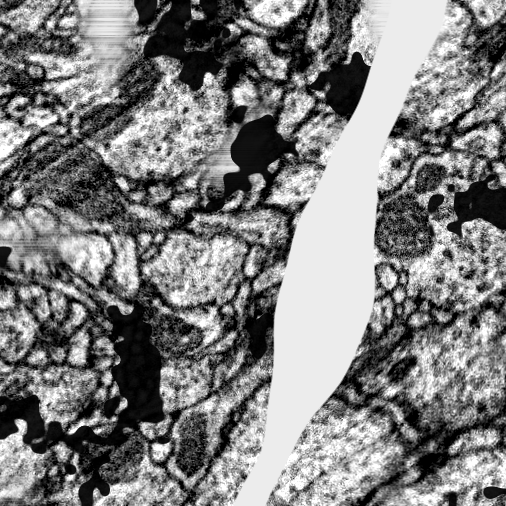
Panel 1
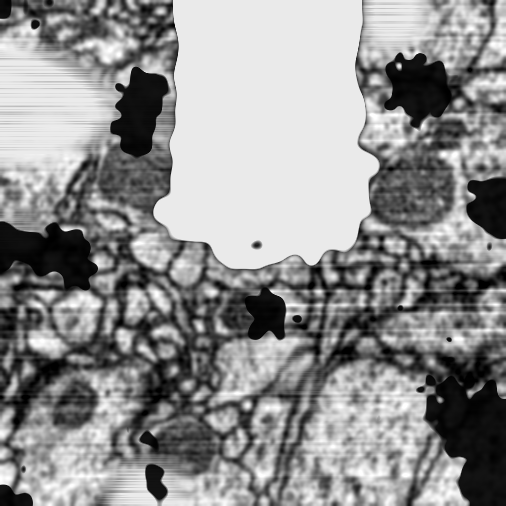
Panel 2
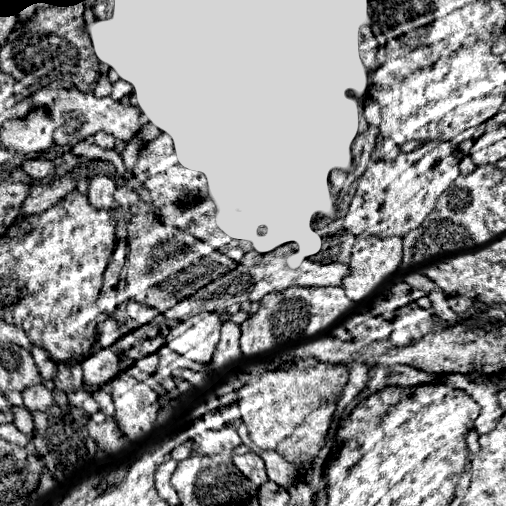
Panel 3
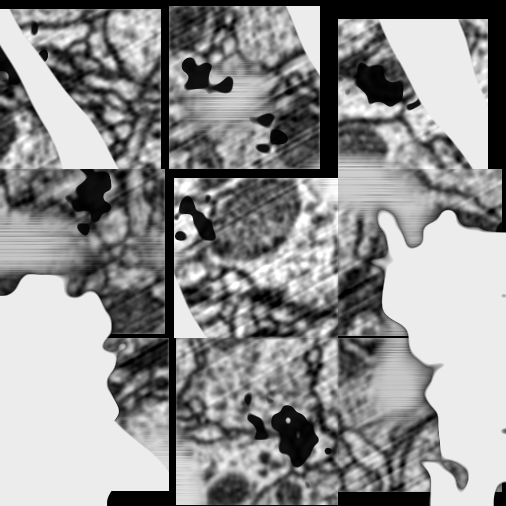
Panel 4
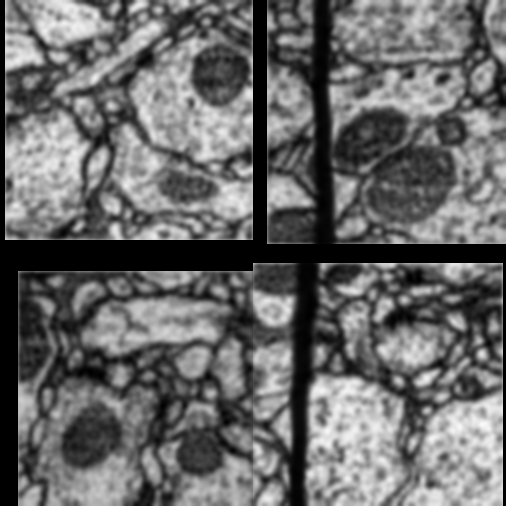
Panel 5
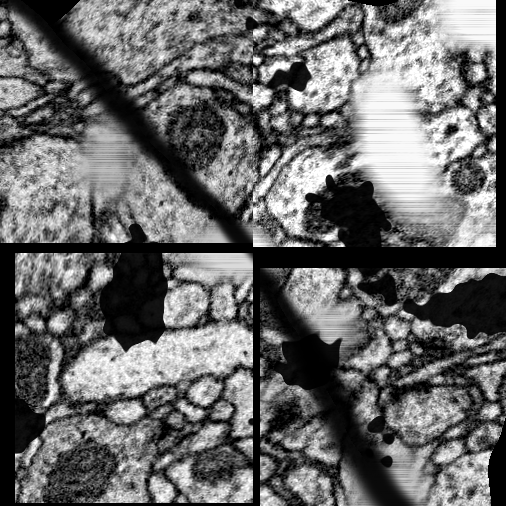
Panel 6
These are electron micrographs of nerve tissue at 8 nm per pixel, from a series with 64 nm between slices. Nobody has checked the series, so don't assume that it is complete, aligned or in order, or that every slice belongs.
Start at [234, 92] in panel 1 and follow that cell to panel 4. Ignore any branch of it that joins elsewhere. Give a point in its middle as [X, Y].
[123, 131]

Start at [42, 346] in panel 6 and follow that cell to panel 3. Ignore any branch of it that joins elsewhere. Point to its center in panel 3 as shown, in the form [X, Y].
[62, 439]

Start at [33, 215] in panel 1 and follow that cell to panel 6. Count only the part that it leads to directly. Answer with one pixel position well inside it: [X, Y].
[113, 233]

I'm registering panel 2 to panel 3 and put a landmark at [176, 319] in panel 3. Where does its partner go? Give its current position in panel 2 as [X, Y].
[136, 227]

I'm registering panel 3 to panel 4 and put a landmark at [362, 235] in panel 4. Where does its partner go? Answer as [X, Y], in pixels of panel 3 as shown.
[104, 284]

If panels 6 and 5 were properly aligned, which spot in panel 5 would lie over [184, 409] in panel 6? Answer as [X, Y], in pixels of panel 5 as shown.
[171, 382]

